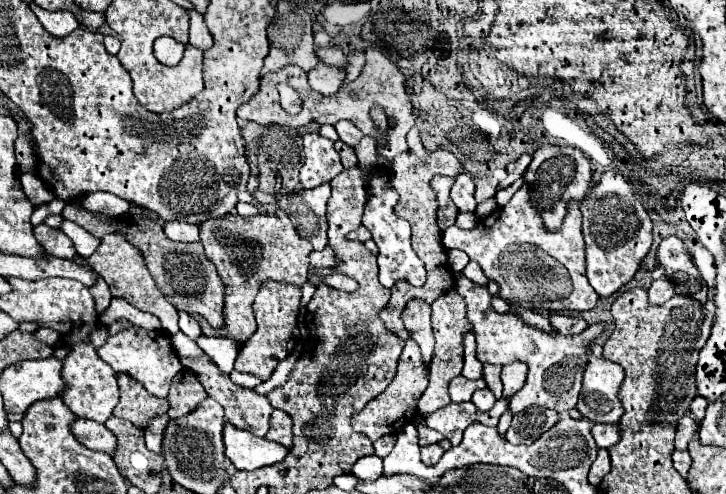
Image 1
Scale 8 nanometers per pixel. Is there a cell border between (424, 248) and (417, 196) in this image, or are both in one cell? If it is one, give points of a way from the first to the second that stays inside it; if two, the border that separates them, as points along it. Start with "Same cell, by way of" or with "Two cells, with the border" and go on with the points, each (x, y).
Same cell, by way of (425, 222)

